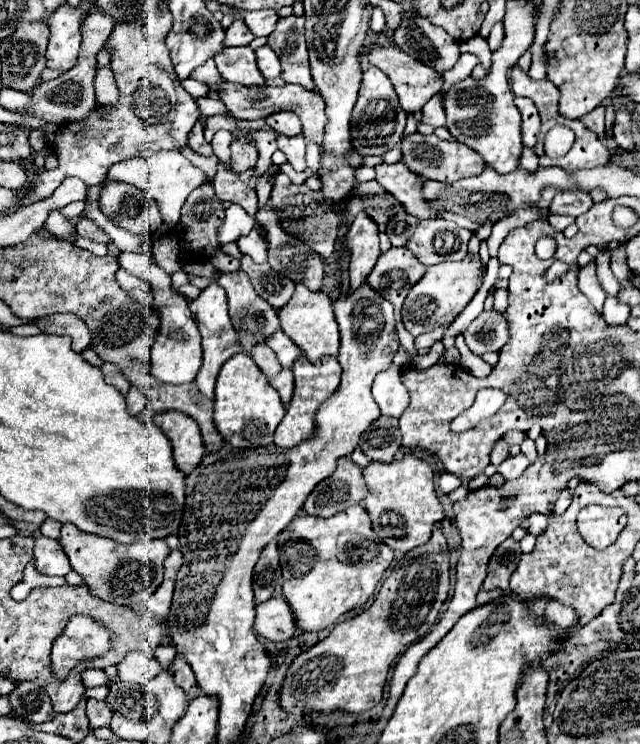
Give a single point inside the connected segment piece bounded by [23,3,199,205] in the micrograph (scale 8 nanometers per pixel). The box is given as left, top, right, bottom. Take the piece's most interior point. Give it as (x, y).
(146, 118)

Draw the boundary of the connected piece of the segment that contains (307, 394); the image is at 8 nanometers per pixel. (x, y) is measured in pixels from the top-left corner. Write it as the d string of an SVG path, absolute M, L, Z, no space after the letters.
M301 355L293 365L293 375L295 375L295 393L293 393L293 399L287 407L283 421L279 423L279 427L275 431L275 445L281 449L291 449L303 441L313 439L313 435L317 433L317 425L315 425L317 409L321 407L321 403L327 397L331 397L331 393L339 385L341 365L339 365L337 357L323 357L319 365L313 365L305 355Z

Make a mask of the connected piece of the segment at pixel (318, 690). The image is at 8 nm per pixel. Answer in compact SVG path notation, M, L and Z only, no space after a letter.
M435 527L429 543L415 547L395 563L369 609L335 625L325 639L293 659L279 689L281 711L361 713L375 707L383 697L389 667L409 645L433 629L447 591L449 549L441 529Z

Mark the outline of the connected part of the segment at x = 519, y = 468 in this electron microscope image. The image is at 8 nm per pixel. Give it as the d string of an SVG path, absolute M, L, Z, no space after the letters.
M519 453L519 455L509 455L501 465L499 465L499 473L505 477L505 479L517 479L529 465L529 459Z

